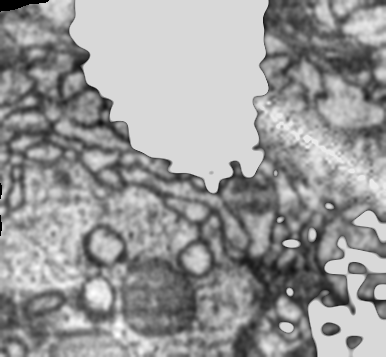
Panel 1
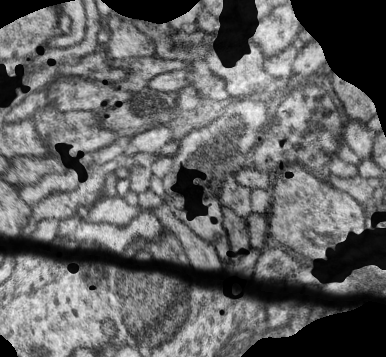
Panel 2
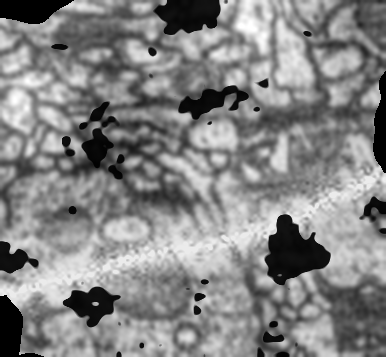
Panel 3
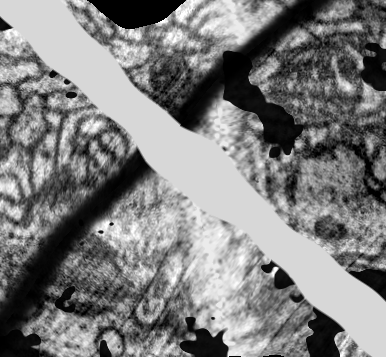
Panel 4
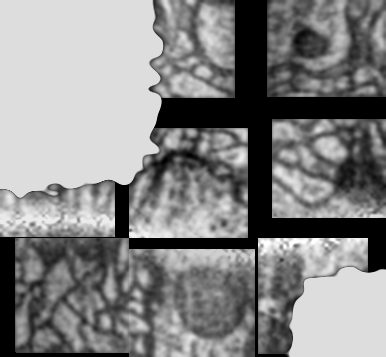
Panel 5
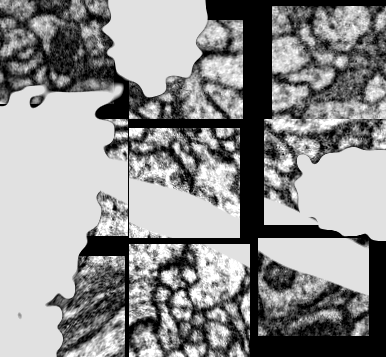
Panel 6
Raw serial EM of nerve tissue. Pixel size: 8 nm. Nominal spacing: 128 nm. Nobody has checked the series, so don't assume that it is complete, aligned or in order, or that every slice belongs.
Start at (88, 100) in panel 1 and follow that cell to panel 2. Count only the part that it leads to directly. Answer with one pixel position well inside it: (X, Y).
(8, 209)

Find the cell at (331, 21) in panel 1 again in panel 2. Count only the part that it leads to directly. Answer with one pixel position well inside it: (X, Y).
(206, 21)

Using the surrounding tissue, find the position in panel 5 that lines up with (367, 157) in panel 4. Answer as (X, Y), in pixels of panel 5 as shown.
(205, 1)

